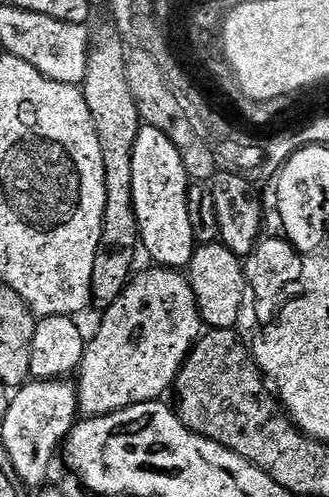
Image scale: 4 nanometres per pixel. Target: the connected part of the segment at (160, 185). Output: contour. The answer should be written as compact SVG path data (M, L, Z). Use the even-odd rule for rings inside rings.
M140 125L137 144L133 144L133 208L142 249L147 249L155 261L152 263L160 267L186 268L195 255L197 243L189 225L188 189L185 164L172 140L155 127Z

